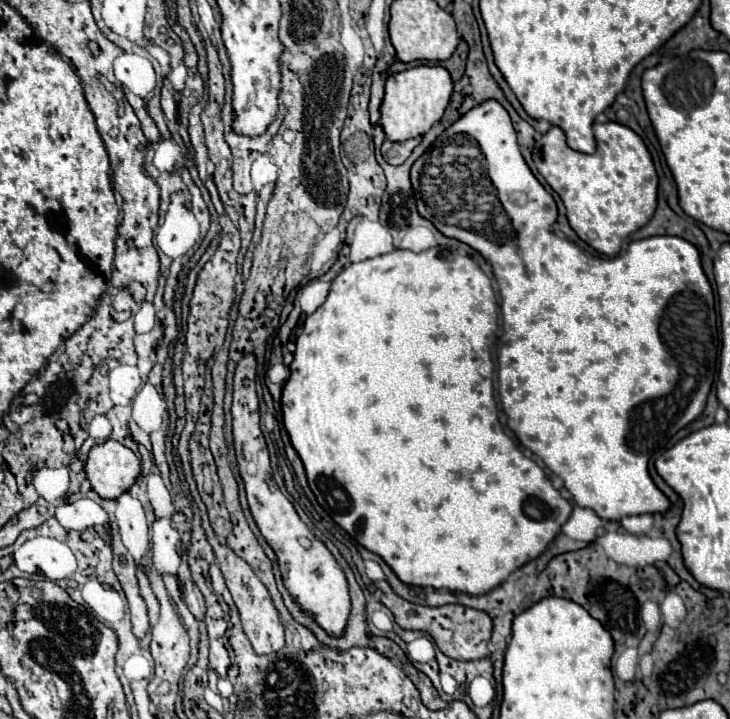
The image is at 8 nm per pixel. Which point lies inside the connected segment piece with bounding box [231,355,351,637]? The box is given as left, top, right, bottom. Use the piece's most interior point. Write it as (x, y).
(325, 597)

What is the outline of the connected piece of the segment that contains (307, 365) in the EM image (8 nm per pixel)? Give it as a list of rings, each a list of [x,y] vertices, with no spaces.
[[[433,247],[421,253],[395,249],[387,255],[379,255],[377,259],[351,263],[333,279],[325,303],[305,319],[303,333],[297,337],[297,351],[289,365],[291,377],[281,393],[281,411],[283,425],[303,461],[309,487],[333,521],[359,545],[383,557],[383,561],[407,585],[483,595],[503,583],[515,569],[537,559],[571,515],[569,501],[559,495],[543,469],[515,447],[515,443],[503,433],[497,419],[497,405],[493,399],[495,362],[489,350],[494,343],[496,329],[497,301],[489,277],[473,259],[451,249]]]

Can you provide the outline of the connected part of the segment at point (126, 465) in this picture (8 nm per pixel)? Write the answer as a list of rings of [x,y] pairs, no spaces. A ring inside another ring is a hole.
[[[107,439],[105,443],[91,447],[85,473],[101,499],[117,499],[135,483],[141,473],[141,463],[131,449],[119,441]]]

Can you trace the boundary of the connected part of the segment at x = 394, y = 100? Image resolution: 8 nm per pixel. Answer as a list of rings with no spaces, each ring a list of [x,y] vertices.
[[[419,65],[403,73],[389,75],[385,81],[385,97],[379,107],[381,111],[379,125],[383,127],[385,137],[389,141],[405,141],[411,137],[425,135],[431,129],[431,125],[435,125],[443,117],[451,91],[453,81],[443,67]]]

